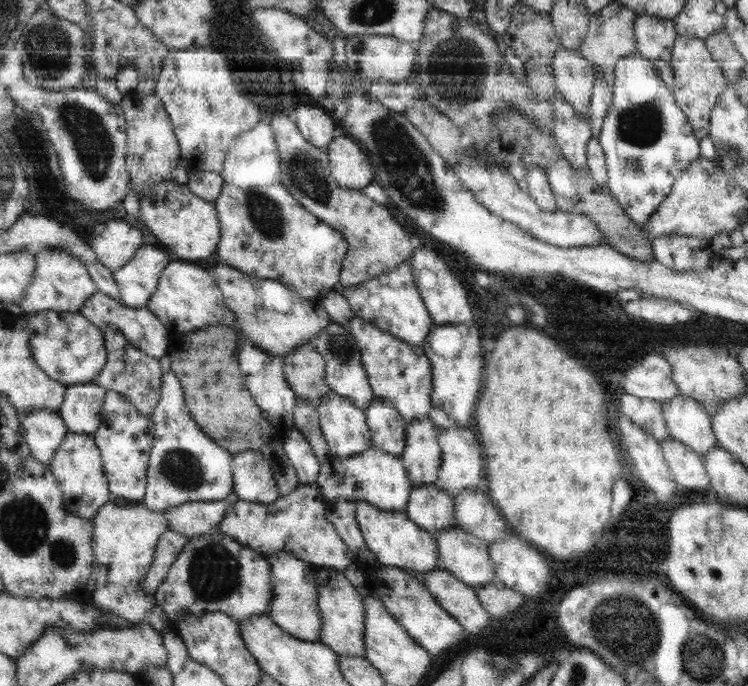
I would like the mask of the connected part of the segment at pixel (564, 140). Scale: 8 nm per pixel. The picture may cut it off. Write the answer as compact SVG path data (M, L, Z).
M557 92L550 101L554 108L553 135L574 170L587 172L586 147L593 137L590 121L580 117Z

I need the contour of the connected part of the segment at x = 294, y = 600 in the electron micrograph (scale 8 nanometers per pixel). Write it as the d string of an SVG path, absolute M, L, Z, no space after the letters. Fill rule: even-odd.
M288 553L262 556L270 564L271 572L272 601L268 616L290 636L308 642L318 641L321 633L321 614L316 603L316 577L319 566L303 562Z

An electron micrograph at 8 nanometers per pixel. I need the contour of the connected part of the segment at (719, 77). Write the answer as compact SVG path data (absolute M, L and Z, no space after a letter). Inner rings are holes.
M677 35L673 50L672 60L669 62L674 72L675 82L671 88L676 105L688 119L693 128L694 136L699 140L709 136L710 113L718 98L730 84L726 82L722 68L716 60L712 59L710 52L706 49L704 39L695 37L684 37Z

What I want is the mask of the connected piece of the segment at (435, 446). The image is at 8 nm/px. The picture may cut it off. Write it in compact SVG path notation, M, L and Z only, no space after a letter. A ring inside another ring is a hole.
M429 417L405 423L405 449L400 457L413 486L432 484L438 478L441 448L437 429Z

